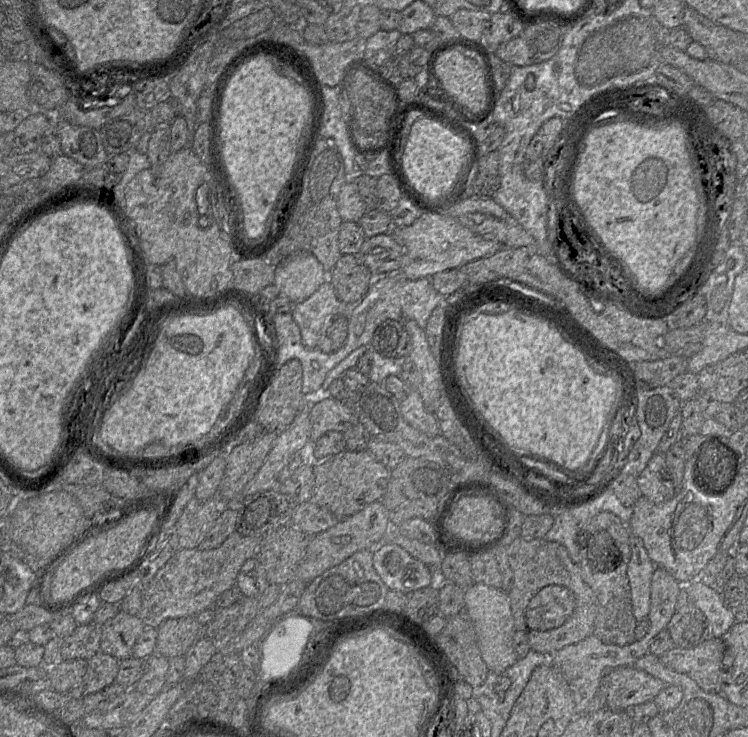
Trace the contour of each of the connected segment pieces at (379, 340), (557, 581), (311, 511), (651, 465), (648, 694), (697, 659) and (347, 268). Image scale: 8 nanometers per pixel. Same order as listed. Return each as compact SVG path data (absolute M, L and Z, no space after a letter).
M385 320L375 330L369 347L386 358L408 357L411 337L402 320Z
M519 537L506 547L506 555L513 572L513 585L508 596L515 630L526 633L532 650L551 655L593 633L598 599L590 586L584 582L579 565L572 561L562 544L545 539Z
M306 502L296 507L290 524L310 536L315 536L335 526L340 520L342 519L337 519L317 504Z
M656 452L637 476L641 495L653 503L663 503L674 497L672 480L666 474L664 454Z
M633 665L614 668L601 678L599 691L612 711L629 710L653 699L666 685Z
M723 637L706 640L695 648L672 647L660 657L669 669L685 674L706 692L722 694L730 660Z
M341 255L328 273L337 297L346 305L357 304L367 293L374 276L357 255Z

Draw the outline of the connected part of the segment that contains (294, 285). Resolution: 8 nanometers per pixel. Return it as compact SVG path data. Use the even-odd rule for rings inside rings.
M309 252L290 255L279 265L275 266L274 284L279 290L279 295L287 297L294 304L305 301L326 280L327 273L322 264Z

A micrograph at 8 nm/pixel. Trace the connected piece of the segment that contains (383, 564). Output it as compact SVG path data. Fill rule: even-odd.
M391 542L373 549L373 566L389 590L409 594L436 583L436 571Z

